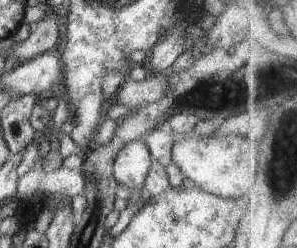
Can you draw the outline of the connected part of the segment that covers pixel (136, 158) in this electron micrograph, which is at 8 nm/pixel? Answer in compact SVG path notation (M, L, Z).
M141 141L127 142L114 161L114 178L118 184L129 186L131 190L141 191L145 178L151 170L153 162L150 152Z

